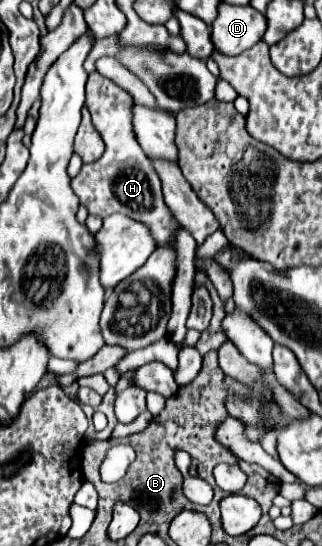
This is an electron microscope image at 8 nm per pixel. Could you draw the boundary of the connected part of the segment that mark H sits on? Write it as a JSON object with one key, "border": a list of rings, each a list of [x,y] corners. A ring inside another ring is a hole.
{"border":[[[90,74],[88,84],[85,87],[86,108],[91,114],[92,123],[106,144],[106,152],[102,158],[98,158],[92,164],[84,164],[80,174],[72,178],[72,190],[80,198],[80,204],[84,204],[90,214],[106,218],[114,212],[122,212],[126,216],[132,216],[134,220],[140,220],[148,224],[152,236],[156,238],[158,246],[164,246],[170,242],[172,236],[176,236],[176,278],[172,282],[172,316],[168,322],[168,336],[174,344],[182,344],[184,336],[188,332],[186,318],[192,308],[192,288],[194,288],[194,256],[196,256],[196,242],[192,240],[190,232],[186,232],[180,224],[176,224],[176,218],[164,204],[162,186],[156,176],[156,170],[152,168],[150,158],[144,154],[140,144],[136,142],[134,130],[132,130],[132,96],[118,88],[112,80],[104,78],[102,74]],[[116,112],[122,112],[120,116]]]}

